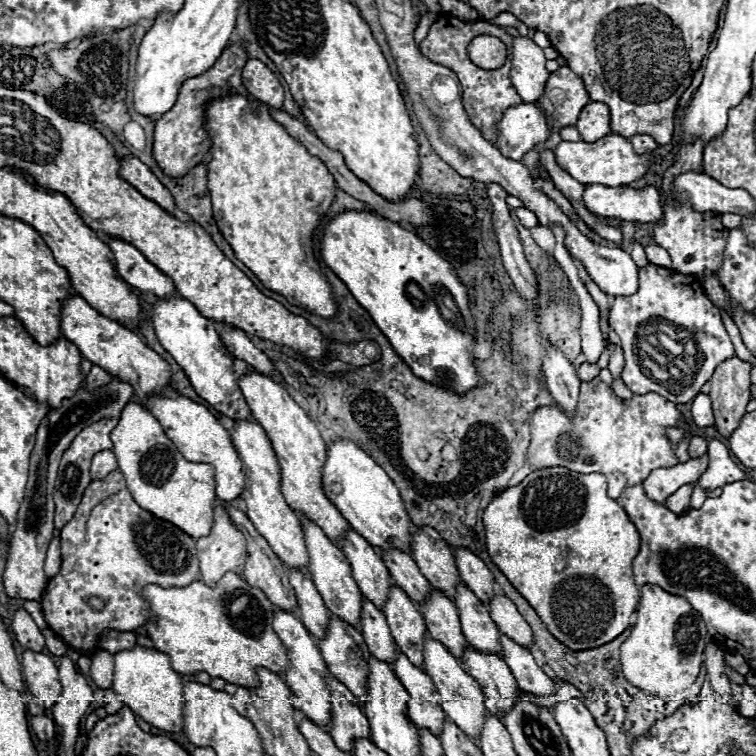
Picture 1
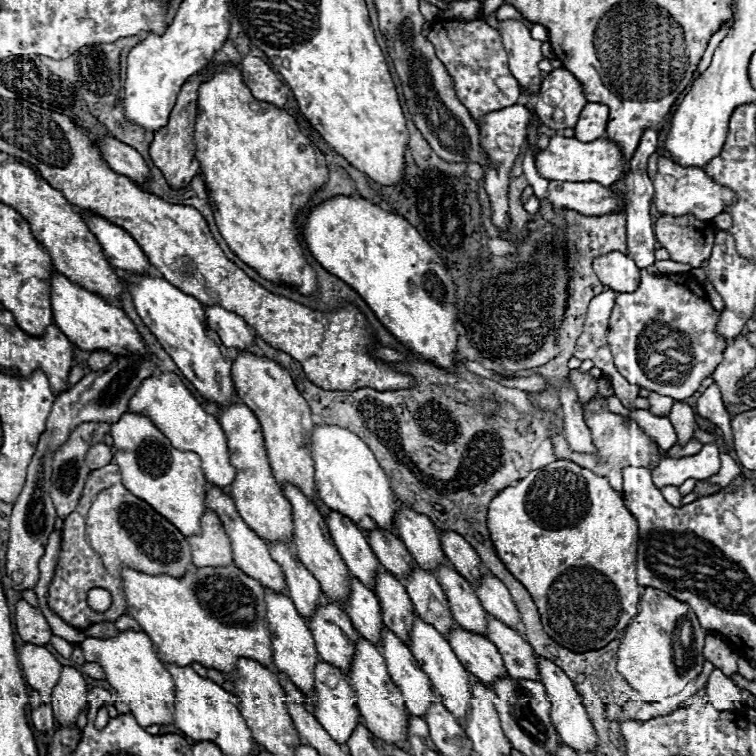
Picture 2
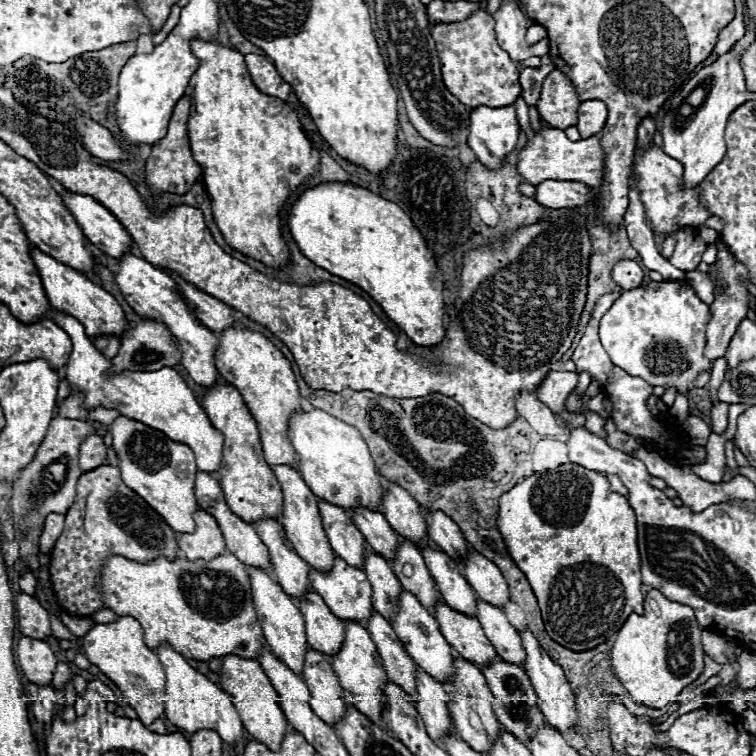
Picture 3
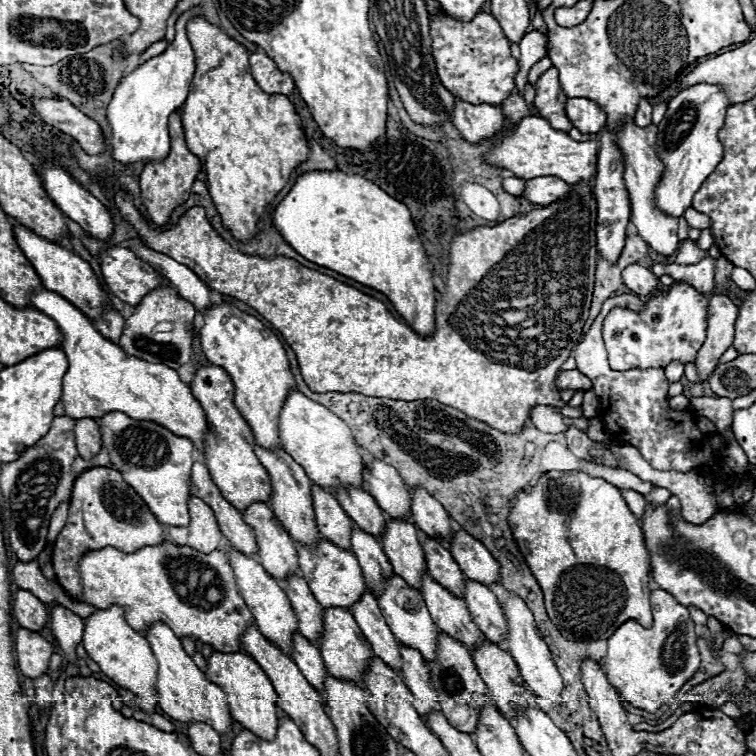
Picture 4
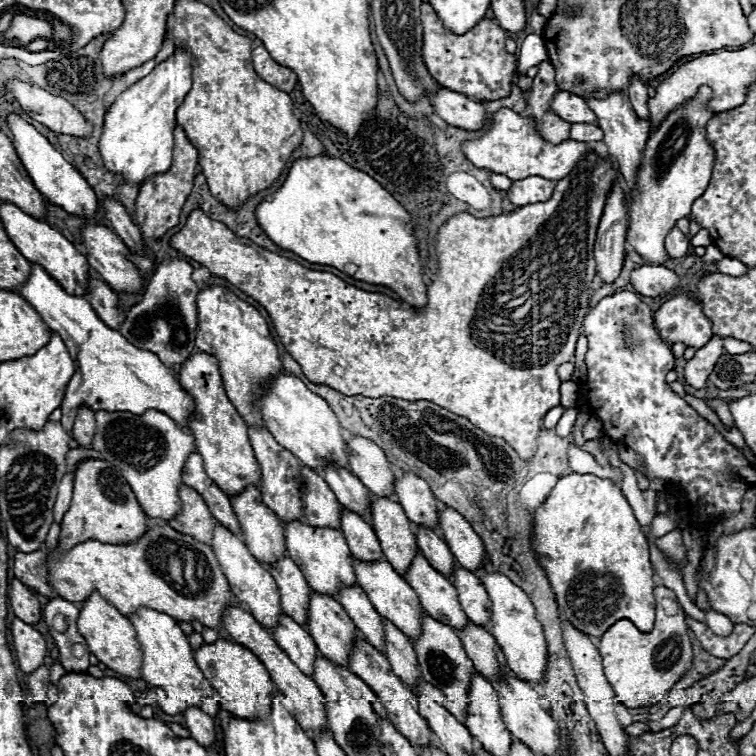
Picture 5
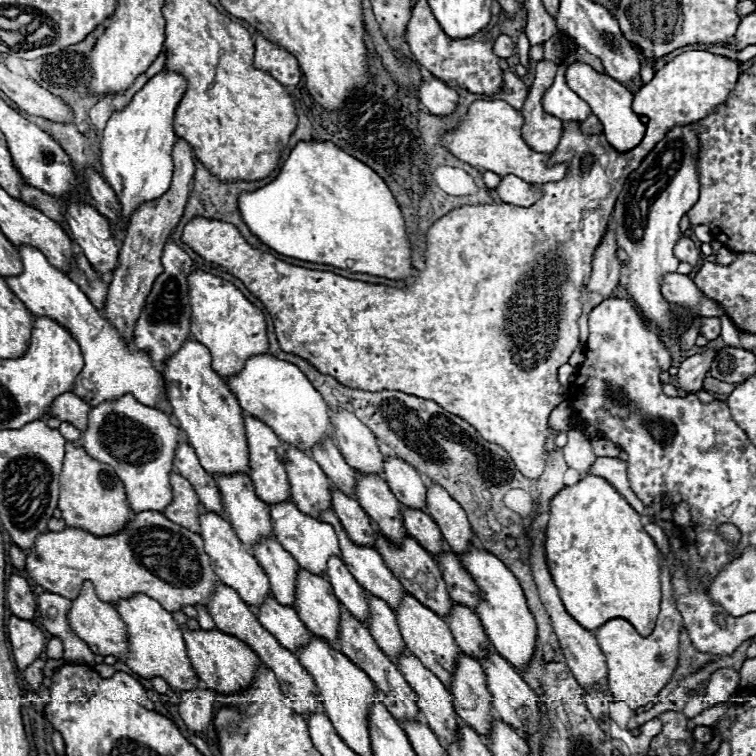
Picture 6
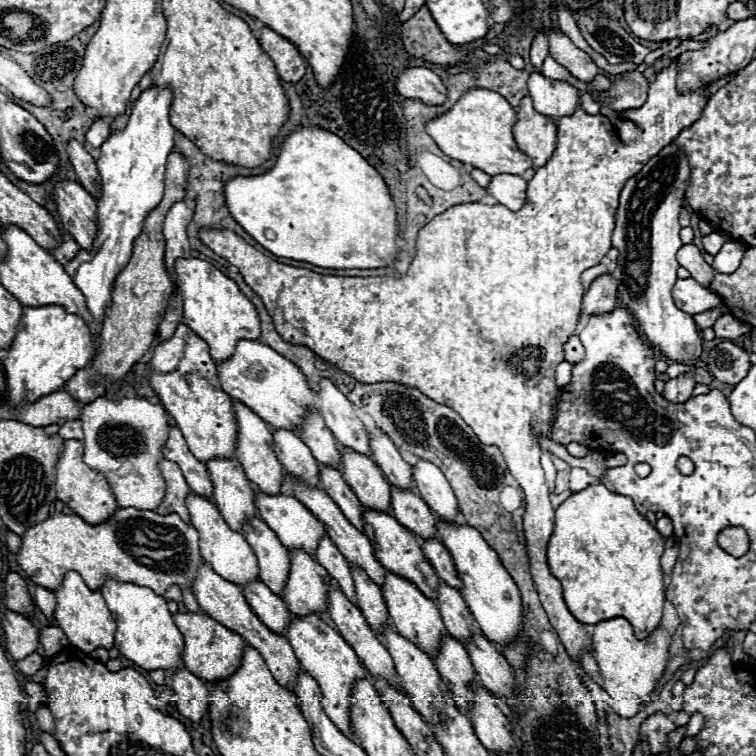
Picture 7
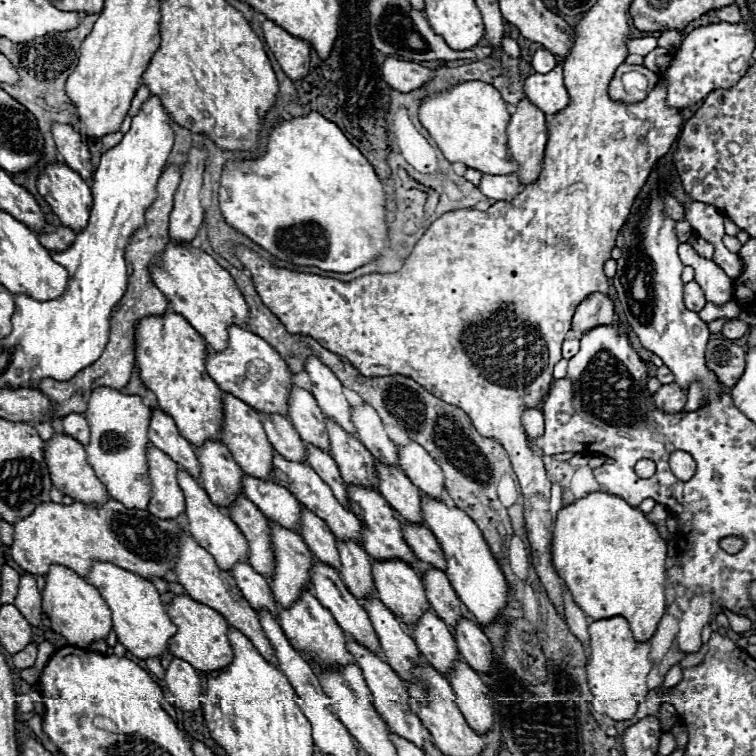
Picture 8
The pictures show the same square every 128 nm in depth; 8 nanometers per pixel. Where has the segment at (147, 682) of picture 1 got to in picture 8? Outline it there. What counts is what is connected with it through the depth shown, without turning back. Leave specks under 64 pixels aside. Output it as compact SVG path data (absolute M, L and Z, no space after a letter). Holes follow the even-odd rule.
M52 564L46 576L46 588L42 592L42 610L50 618L50 628L64 636L68 644L84 648L92 642L108 638L108 632L112 630L112 614L100 592L74 570L58 564Z

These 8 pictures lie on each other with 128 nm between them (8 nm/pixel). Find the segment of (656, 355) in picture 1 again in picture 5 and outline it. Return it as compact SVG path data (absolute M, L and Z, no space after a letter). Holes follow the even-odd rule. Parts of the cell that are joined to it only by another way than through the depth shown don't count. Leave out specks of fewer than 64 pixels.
M678 292L654 312L654 328L664 344L682 342L688 348L702 348L714 334L712 322L704 316L702 304L690 292Z

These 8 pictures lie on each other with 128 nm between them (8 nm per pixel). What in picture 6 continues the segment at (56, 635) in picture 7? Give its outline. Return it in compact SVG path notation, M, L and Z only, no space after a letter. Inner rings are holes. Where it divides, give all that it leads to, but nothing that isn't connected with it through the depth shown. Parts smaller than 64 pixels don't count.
M52 636L45 646L45 653L50 659L61 659L63 656L63 646L61 640Z

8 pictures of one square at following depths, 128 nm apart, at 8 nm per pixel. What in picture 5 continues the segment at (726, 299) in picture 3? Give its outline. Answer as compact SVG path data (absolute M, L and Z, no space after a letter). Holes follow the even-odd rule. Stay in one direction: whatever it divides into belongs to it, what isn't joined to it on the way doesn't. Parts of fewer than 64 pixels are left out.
M712 336L706 346L696 350L694 358L686 362L684 366L684 378L692 388L704 388L708 382L708 376L716 364L716 360L724 354L724 338Z

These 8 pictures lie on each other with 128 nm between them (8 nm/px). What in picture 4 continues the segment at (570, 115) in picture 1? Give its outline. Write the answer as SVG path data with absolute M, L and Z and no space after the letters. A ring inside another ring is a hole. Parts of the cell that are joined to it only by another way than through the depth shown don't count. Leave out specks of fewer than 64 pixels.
M550 68L536 82L534 108L542 118L546 118L552 124L552 128L568 132L572 128L572 122L566 116L566 108L564 108L566 100L568 100L568 96L560 88L558 72L556 72L556 68Z

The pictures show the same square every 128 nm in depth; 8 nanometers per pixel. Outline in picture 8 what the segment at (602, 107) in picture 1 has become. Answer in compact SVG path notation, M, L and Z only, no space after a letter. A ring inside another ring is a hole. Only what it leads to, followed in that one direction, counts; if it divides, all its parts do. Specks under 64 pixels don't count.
M556 66L548 74L530 74L524 82L526 98L544 114L556 114L570 104L570 96L564 86L562 66Z

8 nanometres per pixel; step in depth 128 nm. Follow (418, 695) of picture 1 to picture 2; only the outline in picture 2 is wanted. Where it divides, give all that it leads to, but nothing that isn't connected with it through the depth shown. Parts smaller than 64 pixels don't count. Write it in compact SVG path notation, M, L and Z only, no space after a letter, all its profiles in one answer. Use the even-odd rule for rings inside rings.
M388 628L382 630L382 642L378 644L378 650L388 662L388 672L394 684L400 688L408 712L416 718L424 718L434 700L430 678L422 672L412 652Z

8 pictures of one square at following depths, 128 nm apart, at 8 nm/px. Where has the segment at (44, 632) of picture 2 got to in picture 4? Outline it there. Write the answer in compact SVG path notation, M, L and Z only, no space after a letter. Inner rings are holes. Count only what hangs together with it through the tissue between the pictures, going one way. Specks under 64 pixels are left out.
M18 590L14 598L14 616L22 628L32 632L40 632L48 622L46 606L26 590Z

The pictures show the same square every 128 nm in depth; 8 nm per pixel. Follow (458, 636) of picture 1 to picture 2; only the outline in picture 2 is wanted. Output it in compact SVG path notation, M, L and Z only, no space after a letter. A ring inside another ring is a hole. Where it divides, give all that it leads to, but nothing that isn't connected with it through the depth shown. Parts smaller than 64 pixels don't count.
M414 568L412 574L402 582L414 602L416 614L426 624L432 624L432 628L436 628L442 636L448 636L454 626L454 618L446 594L440 588L436 576L426 570Z

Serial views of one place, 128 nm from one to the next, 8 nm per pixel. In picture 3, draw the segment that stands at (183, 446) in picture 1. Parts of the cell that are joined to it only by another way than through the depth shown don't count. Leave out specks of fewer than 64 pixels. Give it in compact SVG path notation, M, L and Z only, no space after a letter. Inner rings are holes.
M50 312L50 316L54 318L54 322L64 328L68 334L70 334L70 340L72 340L72 354L70 354L70 360L66 364L66 378L68 382L72 384L72 392L84 392L86 400L84 400L84 406L86 408L96 408L96 406L106 406L106 408L116 408L122 416L128 416L128 418L134 418L138 422L144 422L160 432L164 432L170 440L174 442L180 442L180 444L186 444L192 448L192 452L196 454L196 460L198 460L198 470L200 472L208 472L208 474L214 474L218 472L220 468L220 460L222 460L222 446L224 446L224 436L212 426L212 422L208 420L206 412L200 408L200 404L196 402L194 398L194 392L186 386L186 382L182 380L182 376L172 370L172 368L160 368L160 370L154 370L154 372L124 372L124 374L106 374L108 368L110 368L110 360L106 360L92 344L92 340L84 334L84 326L72 318L72 316L66 316L66 314L58 314L58 312Z

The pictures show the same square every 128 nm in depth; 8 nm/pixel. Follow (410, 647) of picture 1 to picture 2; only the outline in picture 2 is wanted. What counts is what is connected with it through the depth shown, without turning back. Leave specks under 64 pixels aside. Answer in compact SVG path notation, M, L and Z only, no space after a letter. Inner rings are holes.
M378 572L376 576L376 596L382 608L382 620L388 630L396 632L396 636L410 646L410 632L414 624L414 606L406 594L402 582L390 572Z

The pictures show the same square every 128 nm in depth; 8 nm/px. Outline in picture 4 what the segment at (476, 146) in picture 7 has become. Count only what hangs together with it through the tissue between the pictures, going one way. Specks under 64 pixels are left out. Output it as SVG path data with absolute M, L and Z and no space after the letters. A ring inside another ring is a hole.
M528 116L504 134L504 138L486 154L486 162L506 168L524 180L536 176L556 176L568 184L590 182L596 174L596 140L576 142L566 132L550 128L544 118Z

